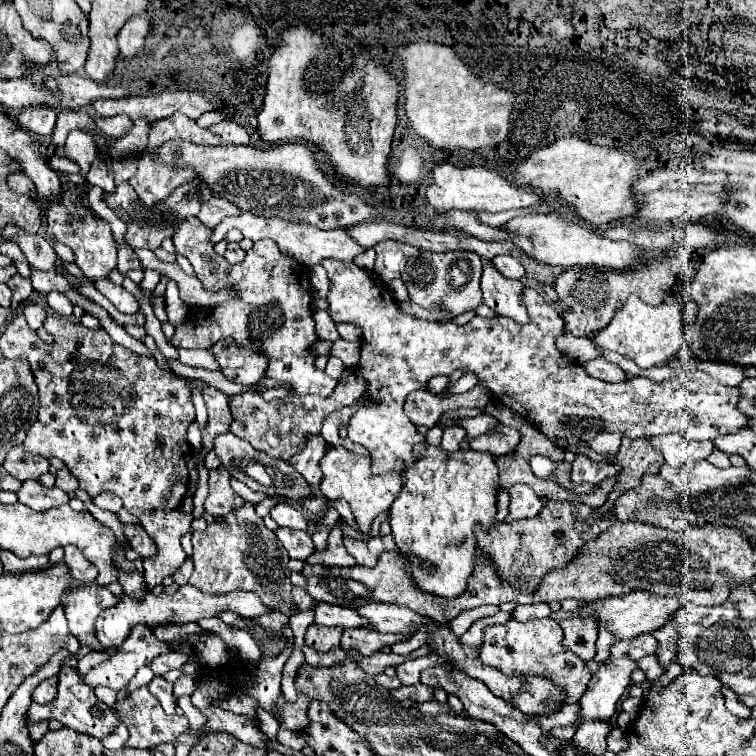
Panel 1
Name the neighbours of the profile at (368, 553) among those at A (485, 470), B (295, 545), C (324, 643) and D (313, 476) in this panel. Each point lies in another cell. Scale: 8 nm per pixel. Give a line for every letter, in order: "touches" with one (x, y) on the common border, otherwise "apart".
A: touches (394, 540)
B: apart
C: apart
D: apart

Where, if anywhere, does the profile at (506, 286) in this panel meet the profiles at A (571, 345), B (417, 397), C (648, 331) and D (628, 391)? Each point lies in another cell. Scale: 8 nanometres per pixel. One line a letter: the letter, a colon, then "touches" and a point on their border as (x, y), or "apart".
A: apart
B: apart
C: apart
D: touches (526, 311)

